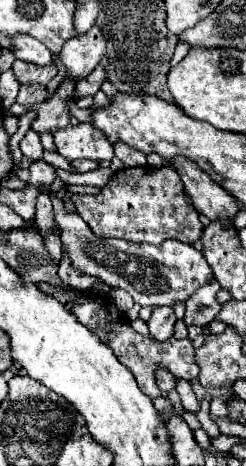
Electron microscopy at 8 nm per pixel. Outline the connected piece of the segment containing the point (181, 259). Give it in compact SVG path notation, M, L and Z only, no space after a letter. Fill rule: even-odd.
M52 192L52 204L62 234L62 250L70 254L72 266L84 274L100 278L104 284L112 288L126 290L140 306L162 306L162 304L172 306L178 300L186 302L202 284L214 278L212 272L208 270L204 254L190 244L182 244L178 240L166 240L160 246L152 246L152 244L132 244L116 238L100 238L88 228L88 224L80 216L66 214L62 200L58 200L54 192Z

